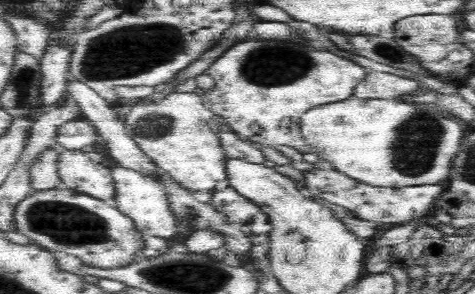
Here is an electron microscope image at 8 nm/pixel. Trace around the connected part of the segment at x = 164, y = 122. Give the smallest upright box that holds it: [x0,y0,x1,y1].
[121,91,228,196]

